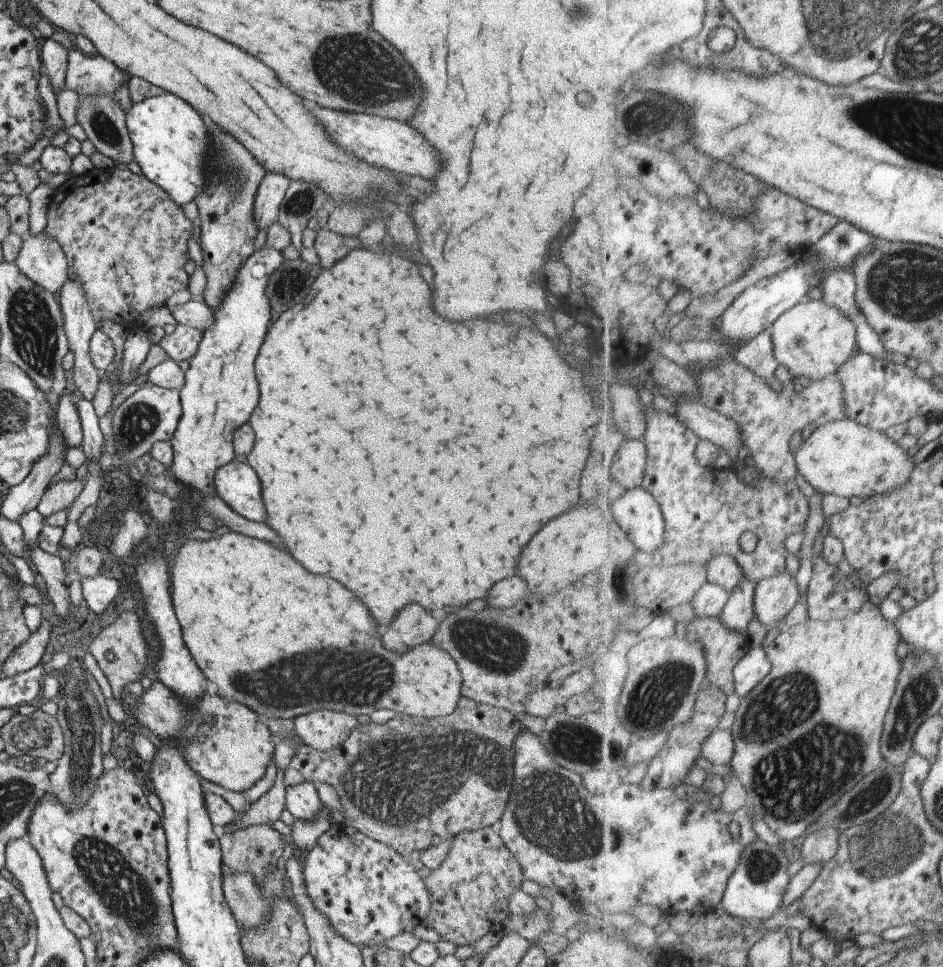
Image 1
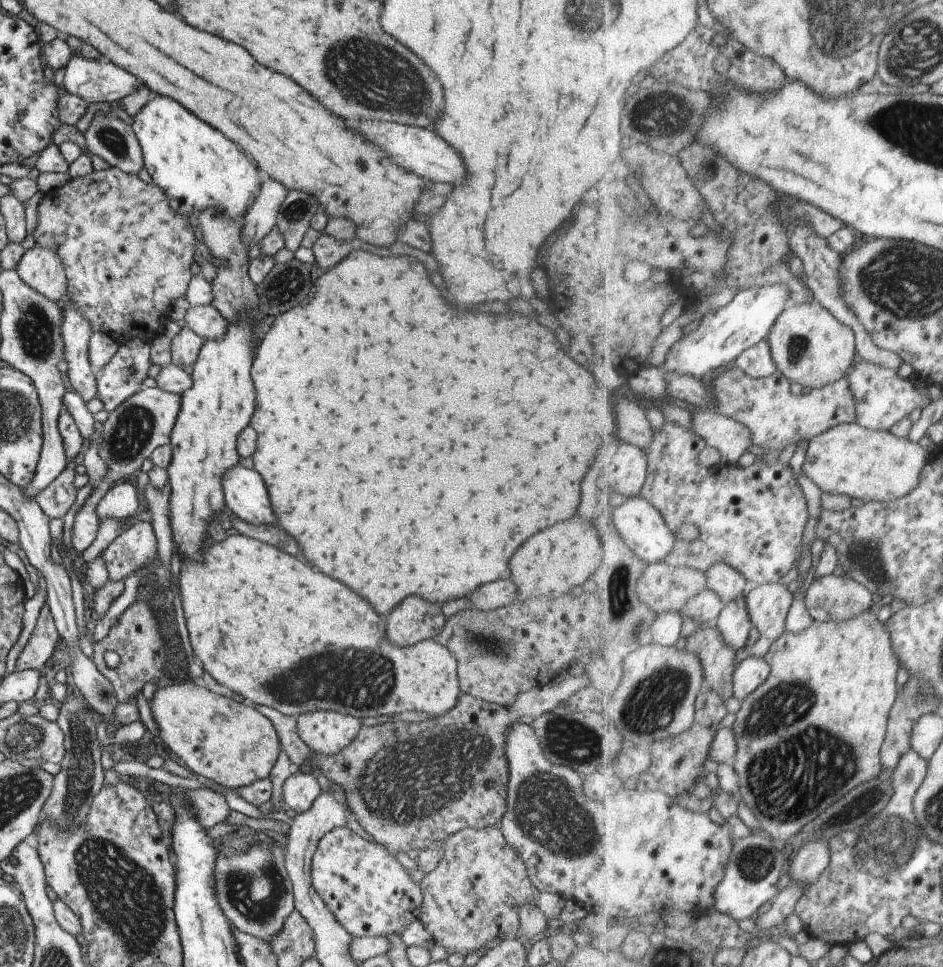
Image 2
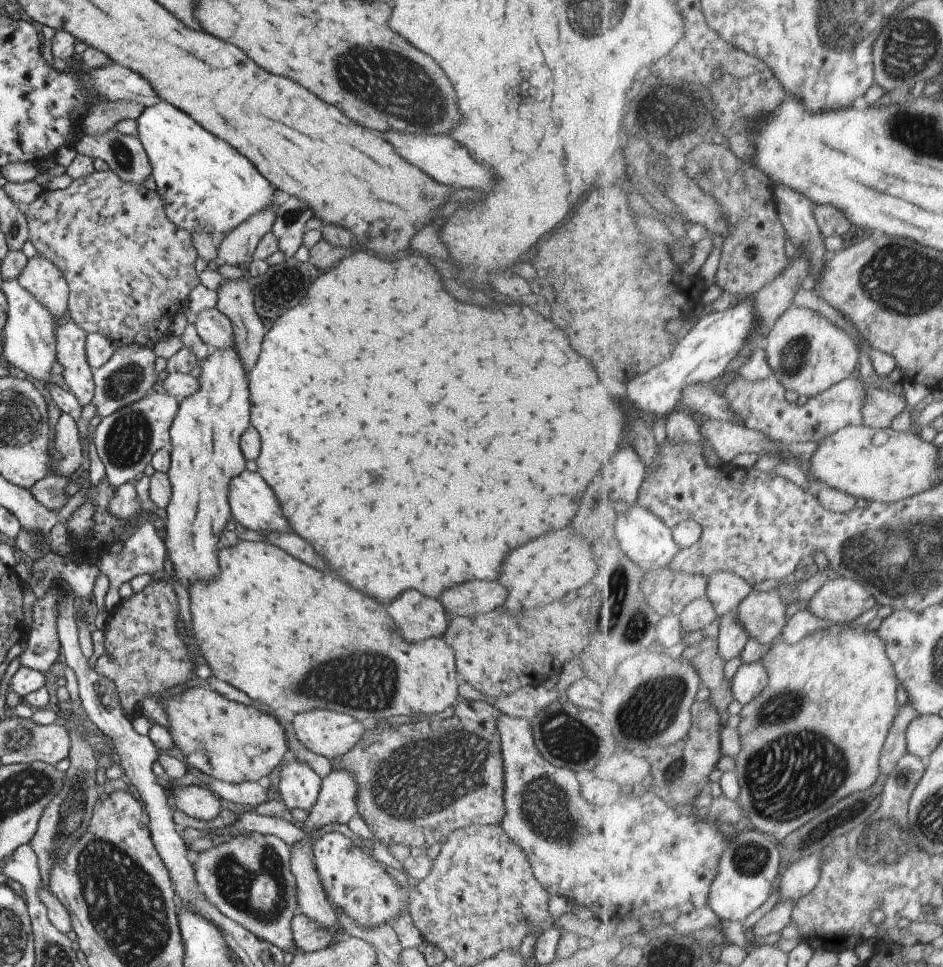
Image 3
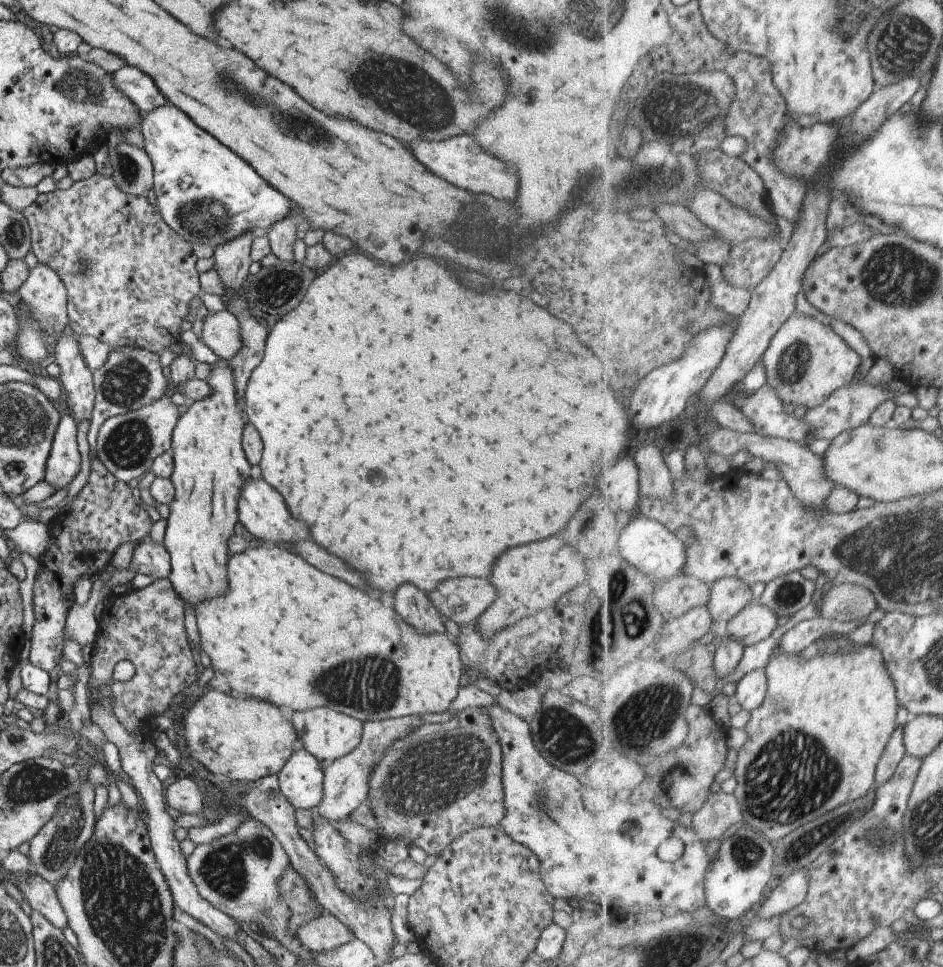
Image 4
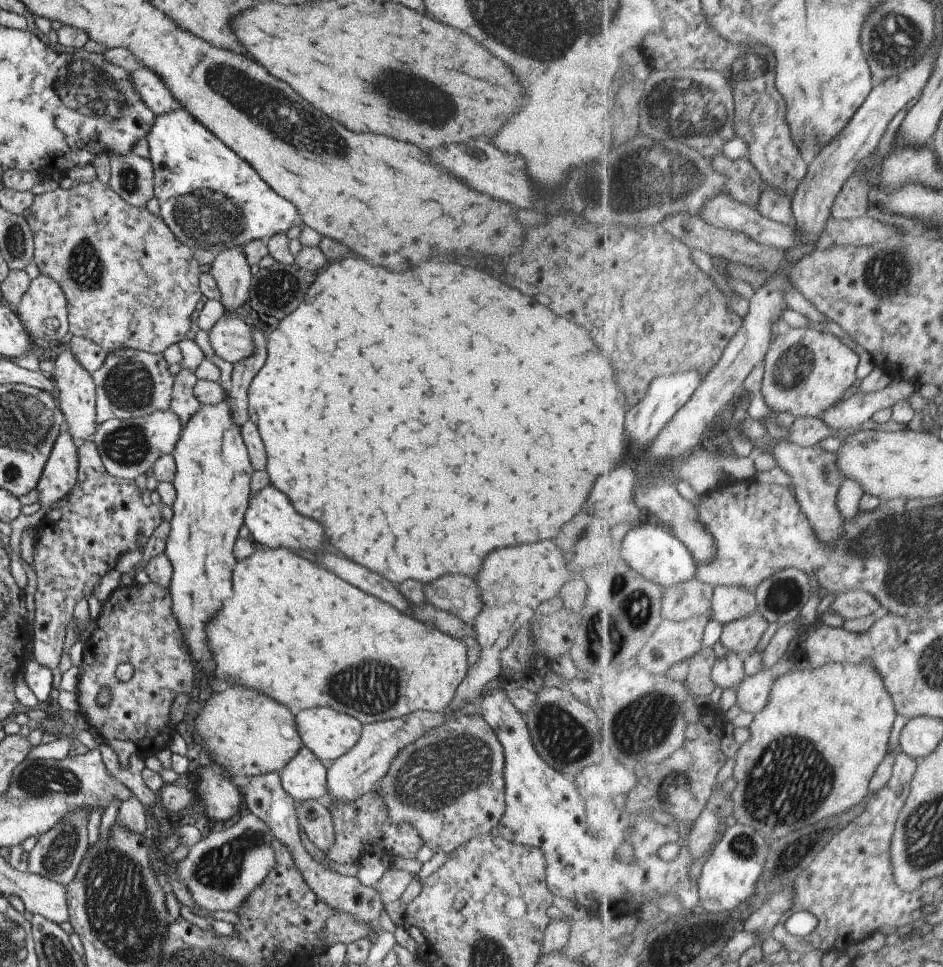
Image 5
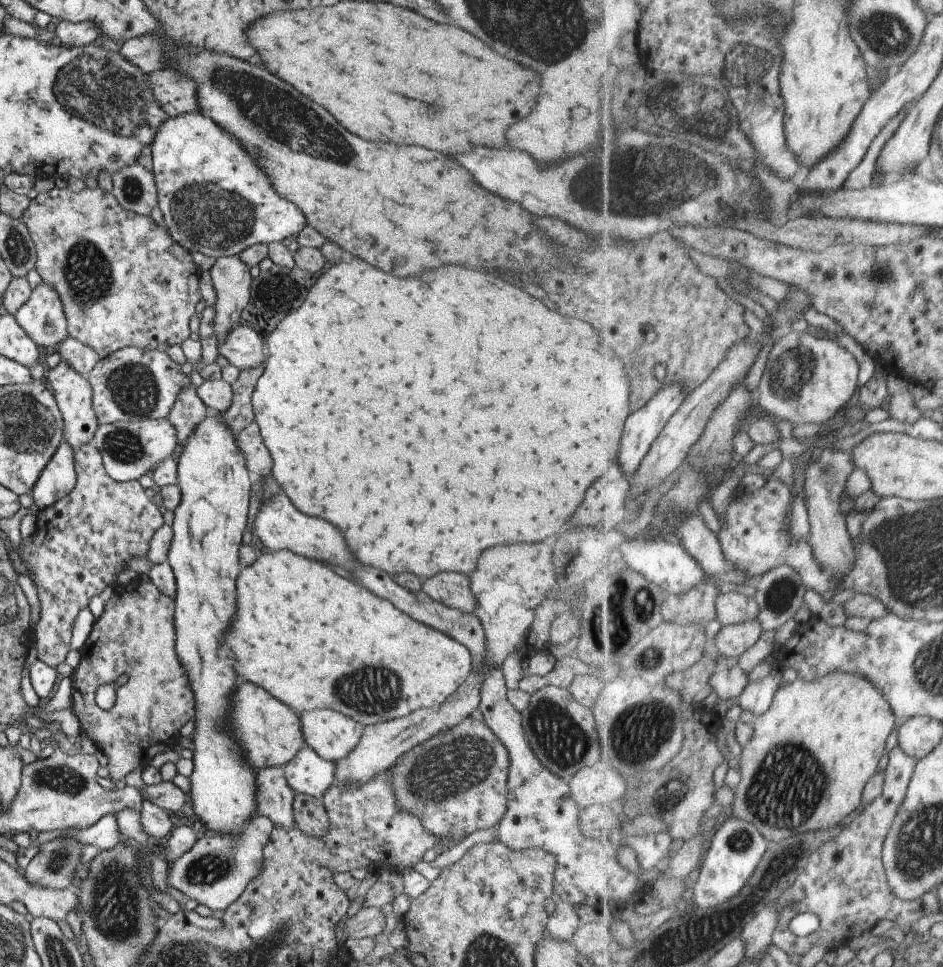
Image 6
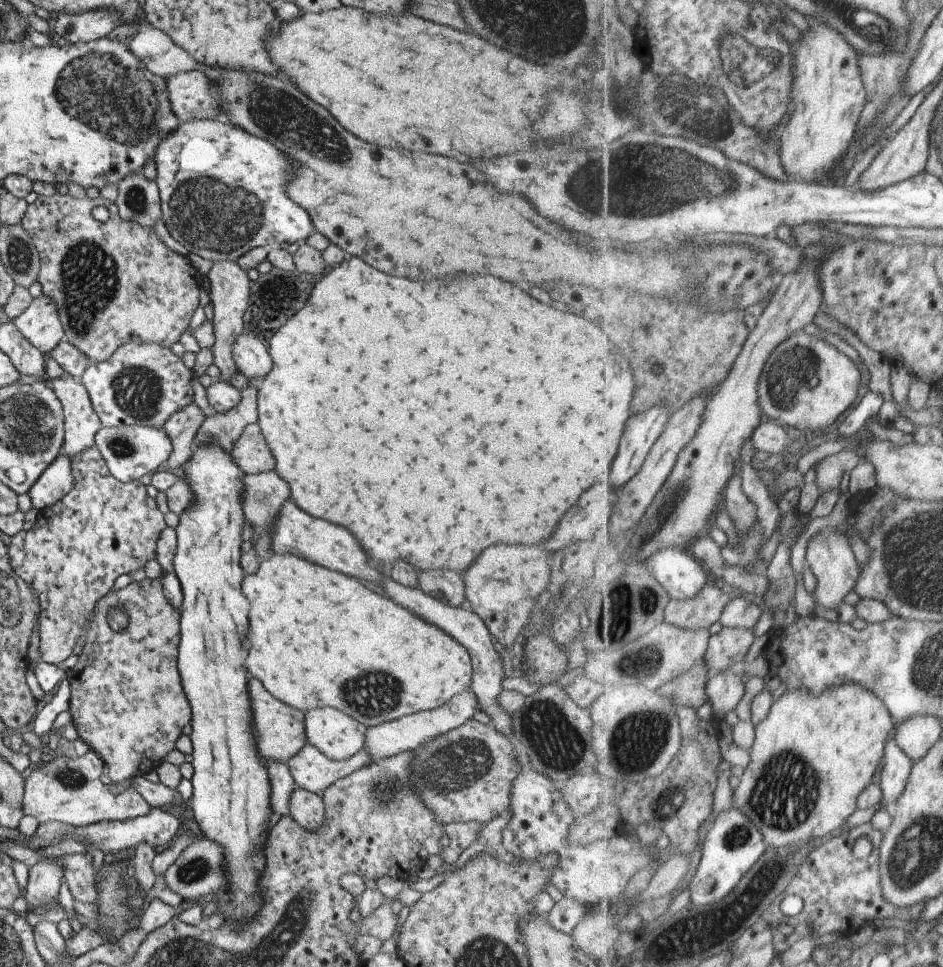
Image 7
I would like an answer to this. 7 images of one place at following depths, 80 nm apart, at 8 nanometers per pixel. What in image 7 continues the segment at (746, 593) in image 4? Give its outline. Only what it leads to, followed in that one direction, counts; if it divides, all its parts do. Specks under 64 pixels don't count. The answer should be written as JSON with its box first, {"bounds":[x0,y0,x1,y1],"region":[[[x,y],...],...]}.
{"bounds":[719,595,763,629],"region":[[[742,595],[725,606],[719,622],[723,627],[749,629],[759,624],[762,615],[763,610],[759,608],[758,601]]]}

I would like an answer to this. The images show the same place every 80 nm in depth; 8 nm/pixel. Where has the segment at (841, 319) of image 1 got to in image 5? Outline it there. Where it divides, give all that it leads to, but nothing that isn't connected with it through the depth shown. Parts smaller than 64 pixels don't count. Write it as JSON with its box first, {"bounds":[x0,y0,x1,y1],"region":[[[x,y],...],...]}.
{"bounds":[761,324,857,418],"region":[[[809,324],[804,327],[791,328],[785,334],[779,334],[772,342],[763,362],[765,369],[762,379],[761,393],[764,402],[771,410],[790,412],[795,418],[821,417],[825,411],[833,408],[843,400],[849,388],[853,388],[857,380],[857,354],[847,348],[837,336],[829,333],[823,325]]]}

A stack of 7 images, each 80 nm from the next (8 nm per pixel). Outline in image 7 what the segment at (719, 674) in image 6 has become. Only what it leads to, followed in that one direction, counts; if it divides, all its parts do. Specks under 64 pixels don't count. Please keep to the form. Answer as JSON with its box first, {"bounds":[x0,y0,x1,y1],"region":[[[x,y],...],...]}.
{"bounds":[706,670,746,719],"region":[[[729,670],[719,671],[709,676],[706,685],[708,701],[712,706],[712,713],[719,719],[725,719],[725,714],[735,711],[743,700],[746,683],[740,674],[733,674]]]}

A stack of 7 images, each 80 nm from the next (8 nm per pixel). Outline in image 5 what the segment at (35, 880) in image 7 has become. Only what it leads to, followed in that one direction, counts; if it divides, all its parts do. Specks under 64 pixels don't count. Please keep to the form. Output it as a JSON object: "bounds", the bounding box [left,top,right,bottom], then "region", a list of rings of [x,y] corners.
{"bounds":[26,810,89,887],"region":[[[75,810],[72,813],[67,813],[61,820],[58,820],[56,825],[37,837],[35,846],[29,852],[26,872],[42,876],[64,887],[68,885],[80,866],[80,859],[83,858],[89,847],[87,844],[87,828],[85,827],[87,816],[89,816],[89,813],[86,811]]]}

